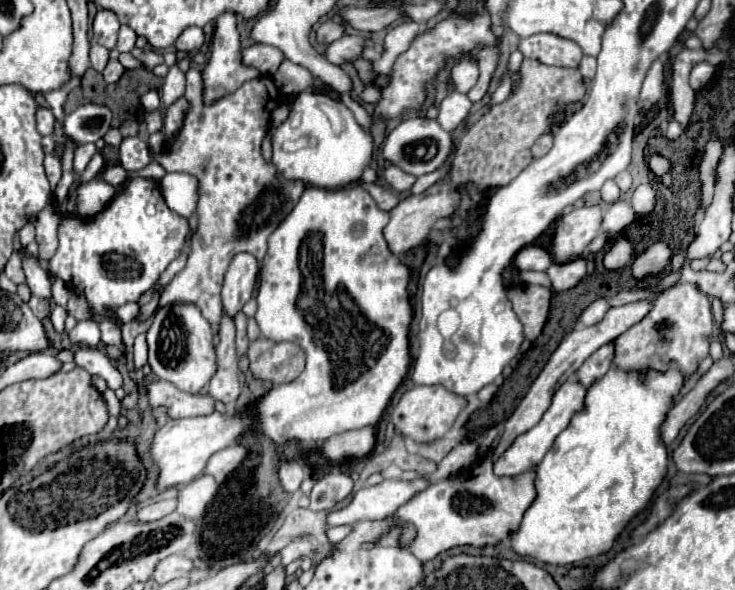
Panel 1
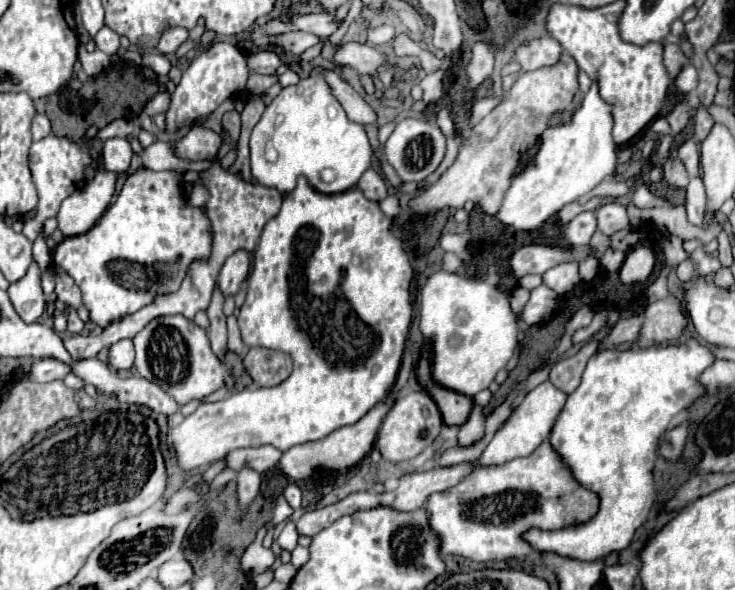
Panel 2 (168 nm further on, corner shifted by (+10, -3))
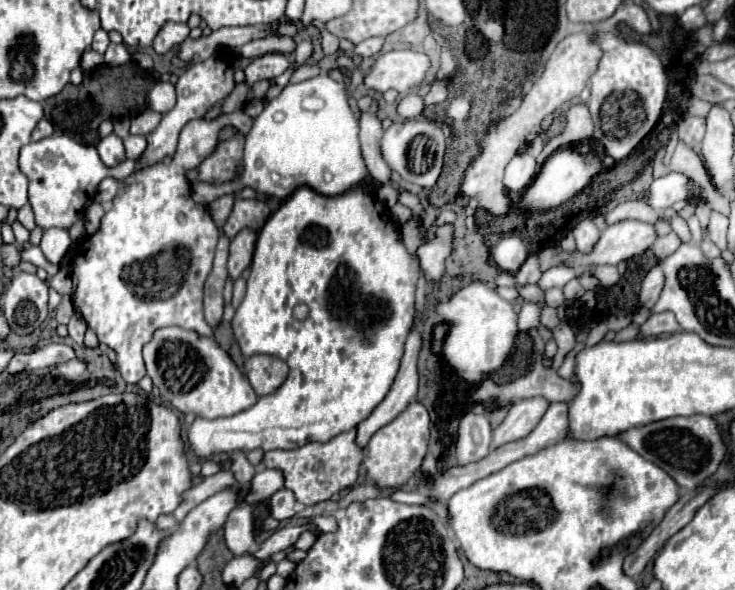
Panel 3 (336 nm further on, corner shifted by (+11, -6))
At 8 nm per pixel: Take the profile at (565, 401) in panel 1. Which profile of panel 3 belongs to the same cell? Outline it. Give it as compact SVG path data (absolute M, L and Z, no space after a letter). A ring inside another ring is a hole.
M540 397L514 403L508 415L504 417L504 421L494 429L490 449L498 449L508 441L518 441L526 437L536 427L536 423L540 423L546 409L548 409L548 401Z

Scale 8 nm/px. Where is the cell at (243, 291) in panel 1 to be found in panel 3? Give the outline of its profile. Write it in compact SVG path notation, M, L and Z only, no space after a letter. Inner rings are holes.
M250 229L240 231L232 243L230 243L230 257L228 257L228 275L232 281L236 281L242 271L252 263L256 233Z

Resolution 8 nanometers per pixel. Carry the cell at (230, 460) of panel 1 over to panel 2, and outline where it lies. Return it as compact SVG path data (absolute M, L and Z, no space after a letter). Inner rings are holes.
M261 446L261 448L239 448L227 454L227 466L233 468L235 472L239 472L243 466L249 466L257 472L267 472L271 470L277 460L281 458L281 450L273 448L273 446Z

